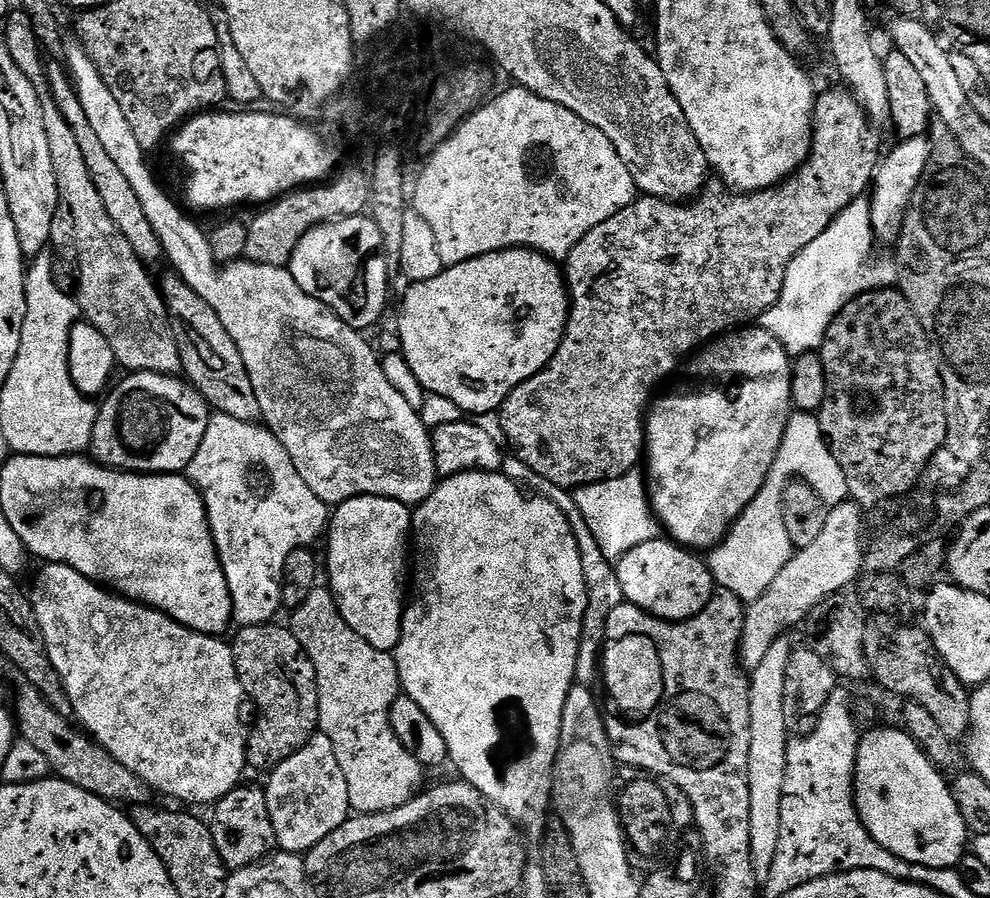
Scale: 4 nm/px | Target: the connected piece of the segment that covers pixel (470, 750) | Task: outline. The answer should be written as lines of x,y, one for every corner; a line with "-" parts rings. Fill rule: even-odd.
460,472
457,476
443,477
437,483
436,489
427,496
422,503
415,505
412,512
412,530
410,533
410,544
414,549
414,576
416,572
416,581
411,581
410,595
407,597
404,605
404,617
402,618
402,634
400,641
395,650
396,665
398,666
398,674
400,675
400,686
403,695
414,698
414,702
418,702
418,706
422,706
422,710
426,710
426,714
430,717
430,722
434,722
434,726
438,726
438,734
442,734
442,738
446,738
446,750
451,767
456,767
460,771
459,779
463,783
474,786
488,801
492,807
497,808
499,812
510,817
521,833
526,834
526,840
529,845
539,845
544,838
544,830
548,827
550,819
550,805
552,803
552,767
556,765
556,755
560,749
560,739
562,738
562,706
566,706
566,694
570,694
570,690
576,684
576,667
578,666
578,650
580,649
580,639
582,638
582,626
584,625
584,615
586,614
586,606
588,605
588,591
586,590
586,582
582,574
582,554
578,550
578,542
574,530
570,530
570,522
566,518
566,514
562,510
558,510
558,506
554,502
547,500
545,497
535,494
529,494
523,487
515,481
499,472

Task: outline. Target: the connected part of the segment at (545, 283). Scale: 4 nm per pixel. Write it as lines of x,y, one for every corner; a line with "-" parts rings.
504,248
461,264
450,264
438,278
409,287
400,304
400,351
425,393
450,398
465,414
496,412
522,382
554,358
568,325
570,293
561,265
532,248

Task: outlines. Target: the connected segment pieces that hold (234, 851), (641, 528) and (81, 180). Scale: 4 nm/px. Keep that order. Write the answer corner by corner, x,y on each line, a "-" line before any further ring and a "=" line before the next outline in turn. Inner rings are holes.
237,786
230,794
226,794
215,805
216,817
210,820
212,829
212,837
214,838
214,846
218,850
218,854
222,858
224,867
229,870
237,868
248,868
251,864
258,864
265,859
273,851
274,848
274,826
271,824
270,810
267,808
267,798
265,789
244,788
245,786
=
633,470
613,480
577,488
574,499
578,510
582,510
582,518
586,518
586,526
590,526
590,534
598,541
598,550
602,550
608,560
615,562
634,550
634,546
642,546
642,542
650,542
661,535
643,471
=
51,95
40,97
42,106
42,122
46,122
46,142
50,142
50,162
54,162
54,178
58,186
60,204
54,214
51,247
57,248
70,263
76,264
76,272
80,281
76,284
74,295
80,305
81,317
94,326
110,342
110,350
114,350
114,358
121,369
129,373
157,372
170,376
181,371
178,346
172,333
168,318
167,306
157,281
148,277
149,269
130,250
130,242
122,238
122,230
114,226
110,214
106,214
106,206
102,206
102,198
98,198
98,189
90,178
90,170
86,170
86,162
82,158
82,150
78,146
78,138
74,138
74,130
70,130
70,122
62,118
62,110
54,103

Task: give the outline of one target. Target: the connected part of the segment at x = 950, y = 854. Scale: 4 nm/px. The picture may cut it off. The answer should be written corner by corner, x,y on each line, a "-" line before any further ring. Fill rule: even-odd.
903,727
865,731
856,752
854,799
856,813
874,842
907,864
917,864
923,868
956,868
966,855
970,833
958,810
958,802
954,802
949,781
944,781
944,776
945,773
928,760
915,738

